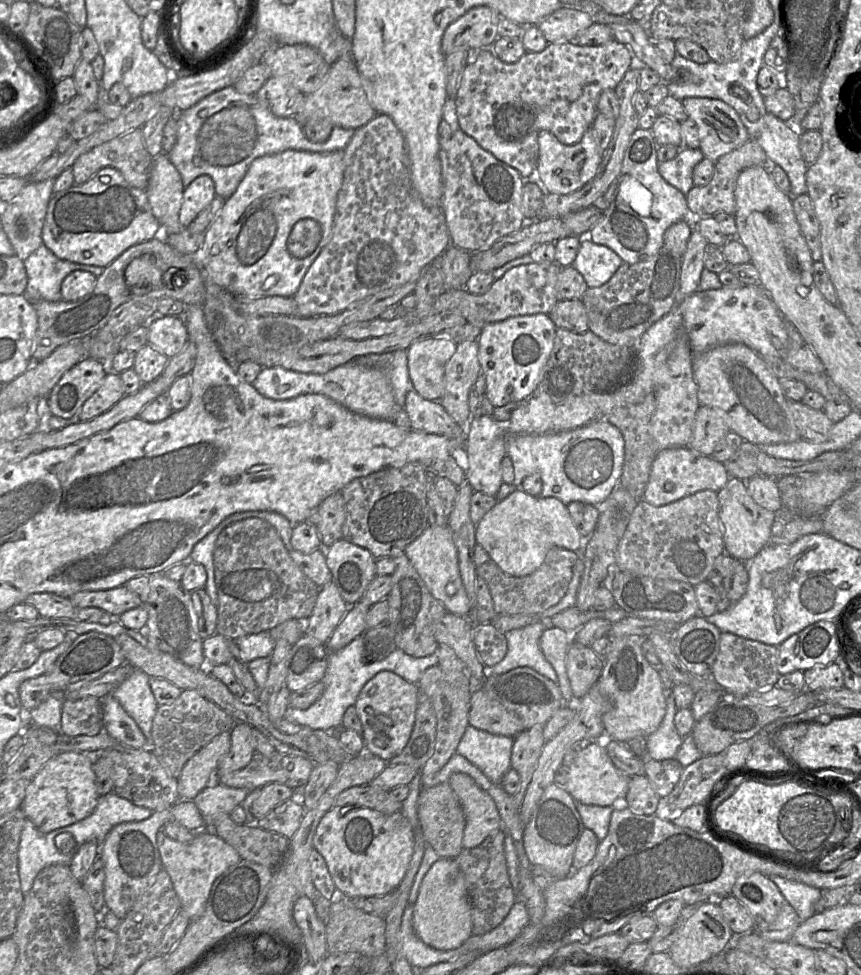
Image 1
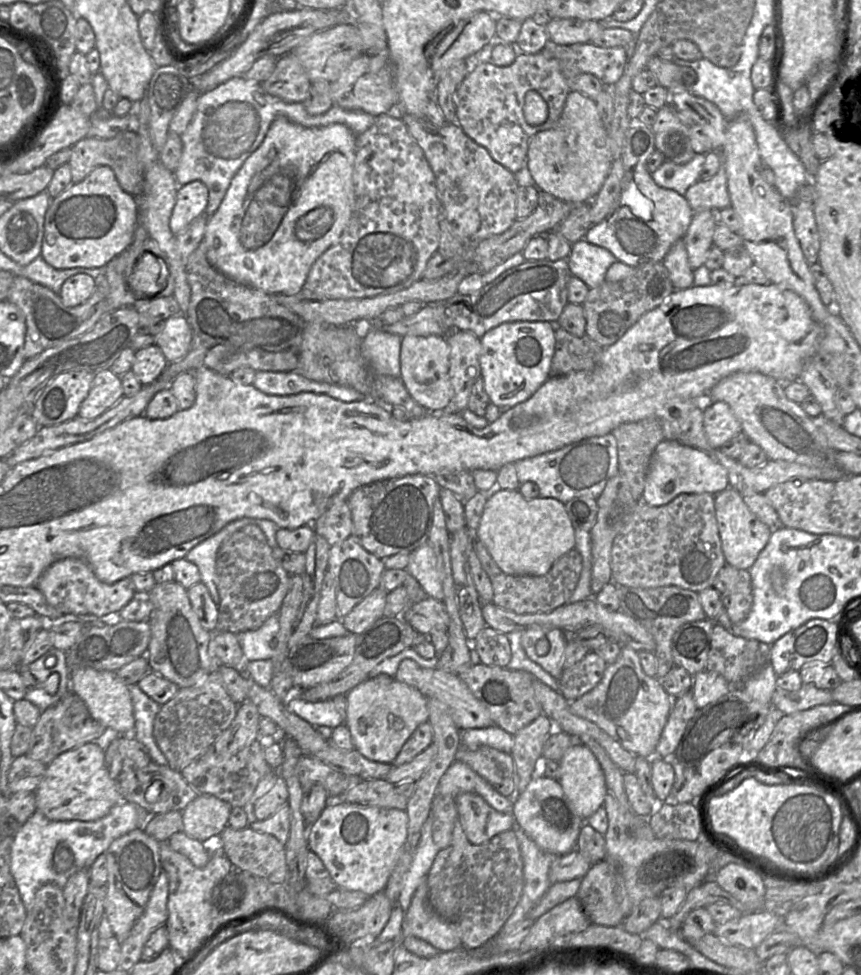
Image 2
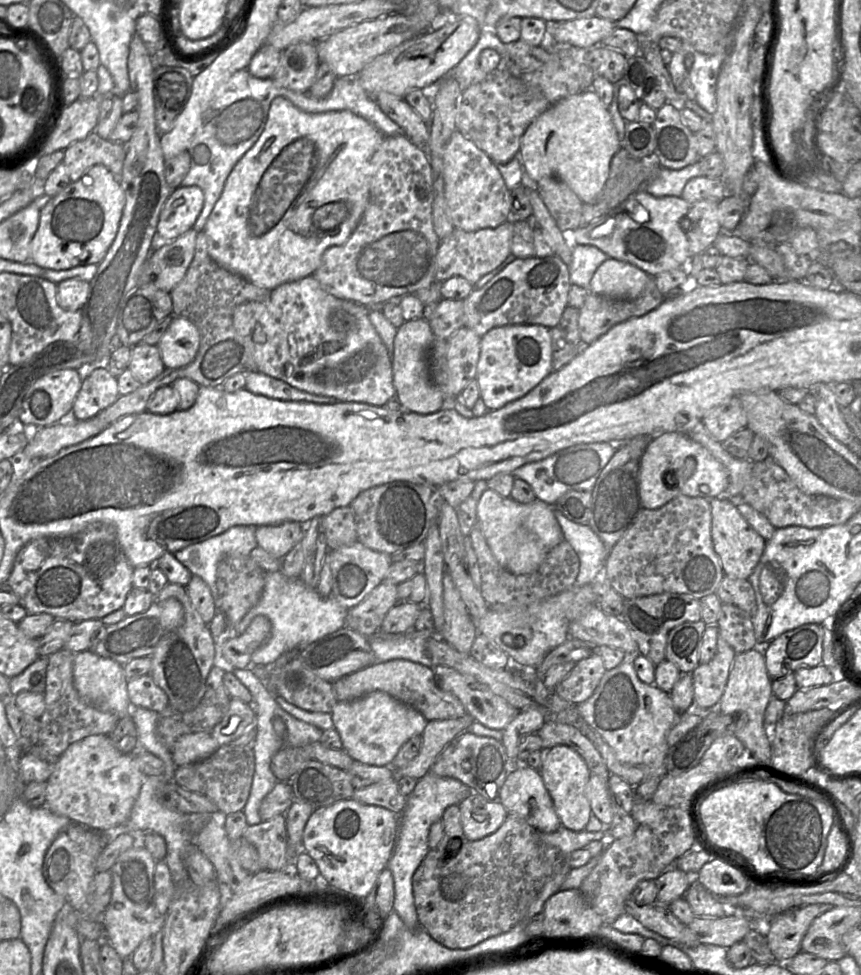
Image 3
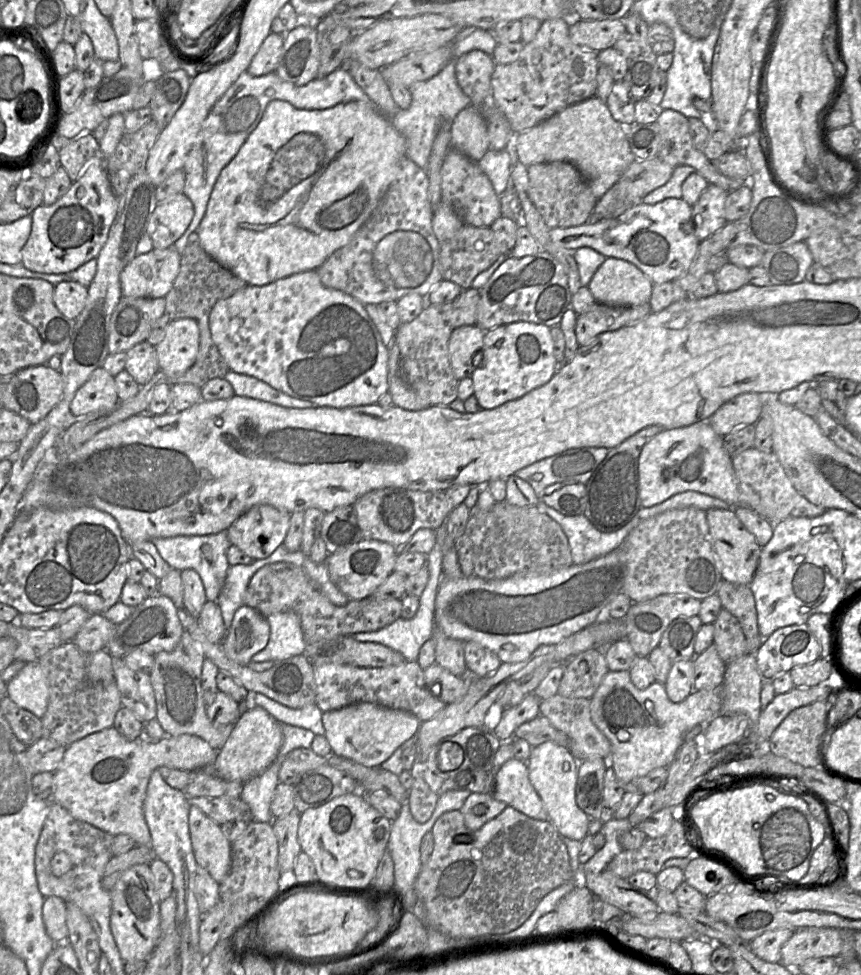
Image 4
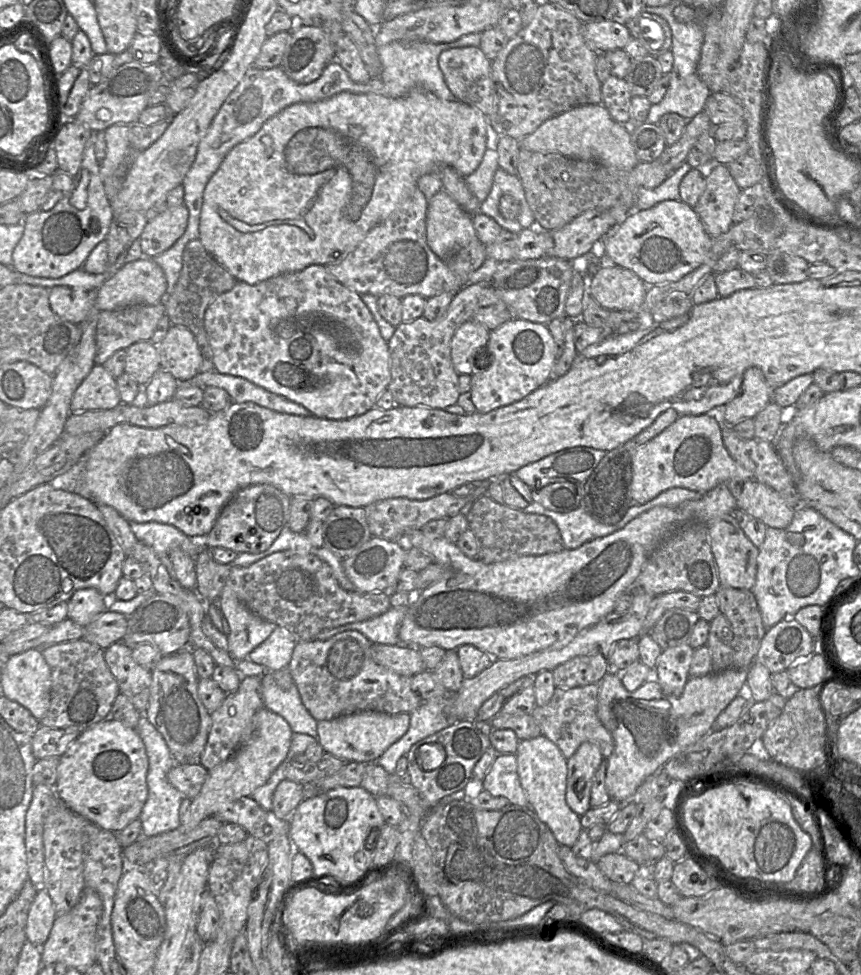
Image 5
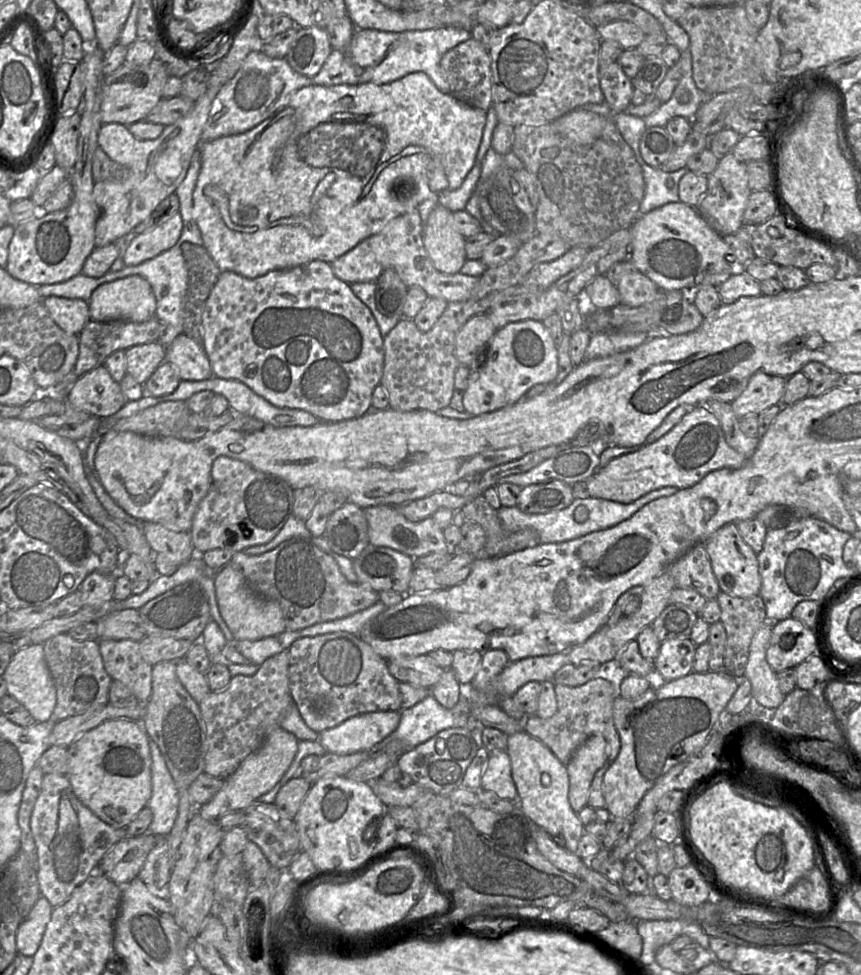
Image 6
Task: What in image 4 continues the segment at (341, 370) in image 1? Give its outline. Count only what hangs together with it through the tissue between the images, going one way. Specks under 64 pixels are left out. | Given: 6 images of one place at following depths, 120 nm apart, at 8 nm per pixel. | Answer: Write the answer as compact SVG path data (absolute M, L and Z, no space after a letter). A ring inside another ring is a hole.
M230 370L223 377L232 385L237 396L253 398L286 408L312 409L317 407L312 402L291 397L252 376Z

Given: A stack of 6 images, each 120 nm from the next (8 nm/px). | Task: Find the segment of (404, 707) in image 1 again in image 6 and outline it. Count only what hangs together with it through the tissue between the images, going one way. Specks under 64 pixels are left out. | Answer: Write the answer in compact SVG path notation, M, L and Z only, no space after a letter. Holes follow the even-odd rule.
M380 711L359 714L345 720L334 728L319 733L319 742L328 753L338 755L370 751L398 727L400 719L401 711Z

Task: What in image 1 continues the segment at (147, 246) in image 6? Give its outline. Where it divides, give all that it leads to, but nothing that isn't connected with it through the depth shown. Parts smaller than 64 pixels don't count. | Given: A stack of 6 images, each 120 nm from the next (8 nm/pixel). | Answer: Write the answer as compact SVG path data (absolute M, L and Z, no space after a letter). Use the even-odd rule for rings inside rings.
M200 175L184 188L183 200L179 211L179 223L187 228L198 214L216 196L215 184L208 175Z

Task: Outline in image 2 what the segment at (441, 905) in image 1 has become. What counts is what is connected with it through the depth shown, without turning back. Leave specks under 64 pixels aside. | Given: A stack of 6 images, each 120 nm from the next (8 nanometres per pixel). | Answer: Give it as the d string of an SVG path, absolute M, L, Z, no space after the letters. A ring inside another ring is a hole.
M427 880L417 887L402 923L402 936L420 938L440 952L447 952L461 947L459 928L442 919L431 908L428 899Z

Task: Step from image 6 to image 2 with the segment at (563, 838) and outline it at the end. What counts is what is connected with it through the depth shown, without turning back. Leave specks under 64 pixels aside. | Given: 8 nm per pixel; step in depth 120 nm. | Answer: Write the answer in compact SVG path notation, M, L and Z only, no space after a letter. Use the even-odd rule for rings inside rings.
M577 741L559 761L557 781L583 823L603 805L608 793L604 773L595 755Z

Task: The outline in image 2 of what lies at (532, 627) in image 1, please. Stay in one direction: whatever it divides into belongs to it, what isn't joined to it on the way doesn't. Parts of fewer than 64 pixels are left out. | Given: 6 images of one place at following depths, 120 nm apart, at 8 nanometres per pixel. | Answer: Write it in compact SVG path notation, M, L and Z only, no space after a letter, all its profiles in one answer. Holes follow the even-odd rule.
M522 632L508 633L506 636L510 638L511 648L511 660L506 668L508 670L523 670L529 672L552 690L558 691L558 680L527 656L521 645Z

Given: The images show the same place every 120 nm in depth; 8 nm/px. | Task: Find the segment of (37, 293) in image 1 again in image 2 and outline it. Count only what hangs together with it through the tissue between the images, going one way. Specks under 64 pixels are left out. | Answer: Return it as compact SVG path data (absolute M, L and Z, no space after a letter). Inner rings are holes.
M37 257L29 265L23 268L21 276L28 280L47 287L55 294L59 294L62 284L69 277L76 274L88 274L96 280L102 275L103 268L70 268L56 269L50 266L42 257Z

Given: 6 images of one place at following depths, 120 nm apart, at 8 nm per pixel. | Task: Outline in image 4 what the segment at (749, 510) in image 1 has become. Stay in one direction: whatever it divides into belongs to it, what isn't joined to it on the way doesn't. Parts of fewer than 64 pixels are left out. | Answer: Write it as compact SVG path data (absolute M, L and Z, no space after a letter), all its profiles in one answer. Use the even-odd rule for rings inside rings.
M711 508L706 511L710 541L720 563L723 580L734 584L749 585L755 574L761 546L755 536L741 523L733 508Z

